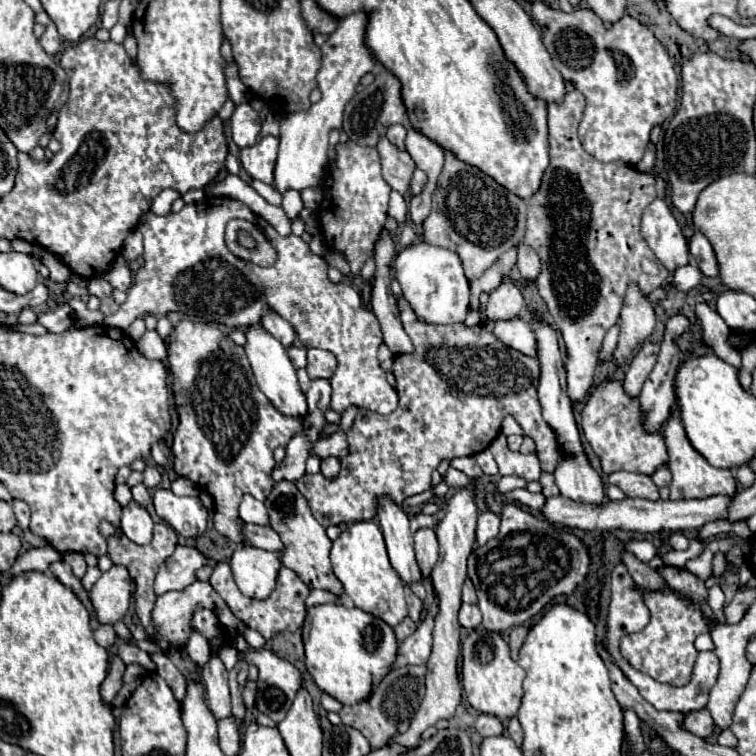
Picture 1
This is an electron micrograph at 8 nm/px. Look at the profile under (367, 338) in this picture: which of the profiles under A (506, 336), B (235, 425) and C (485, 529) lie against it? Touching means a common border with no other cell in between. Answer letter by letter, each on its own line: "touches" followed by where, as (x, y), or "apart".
A: apart
B: touches (201, 319)
C: apart

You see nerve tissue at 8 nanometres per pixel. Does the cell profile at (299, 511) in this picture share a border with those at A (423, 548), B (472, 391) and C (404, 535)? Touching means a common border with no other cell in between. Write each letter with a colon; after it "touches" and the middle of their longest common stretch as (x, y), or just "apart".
A: apart
B: touches (309, 506)
C: apart

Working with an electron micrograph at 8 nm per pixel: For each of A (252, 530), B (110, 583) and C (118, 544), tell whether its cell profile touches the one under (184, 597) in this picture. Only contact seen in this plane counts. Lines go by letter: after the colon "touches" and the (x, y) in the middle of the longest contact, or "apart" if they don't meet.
A: apart
B: apart
C: touches (151, 618)

